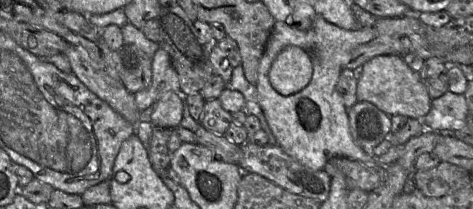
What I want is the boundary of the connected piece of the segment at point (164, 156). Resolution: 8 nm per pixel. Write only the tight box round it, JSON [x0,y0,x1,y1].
[149,128,182,178]

